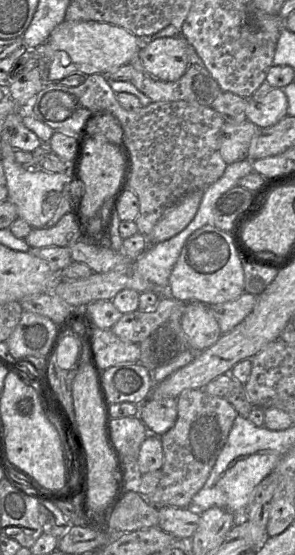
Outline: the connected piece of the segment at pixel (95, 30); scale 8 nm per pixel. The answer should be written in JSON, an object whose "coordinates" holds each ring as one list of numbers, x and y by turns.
{"coordinates":[[64,20,45,43,53,50,48,82,61,80,74,73,108,75,120,66,130,64,142,47,139,38,123,27,98,21]]}

